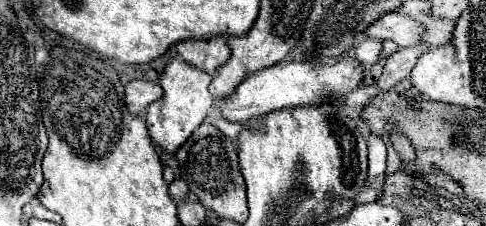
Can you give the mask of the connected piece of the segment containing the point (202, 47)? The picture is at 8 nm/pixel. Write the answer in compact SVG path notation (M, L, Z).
M215 35L209 39L187 39L177 43L177 53L185 63L191 63L193 67L201 67L207 73L213 73L219 65L223 65L229 59L229 45L227 37Z

